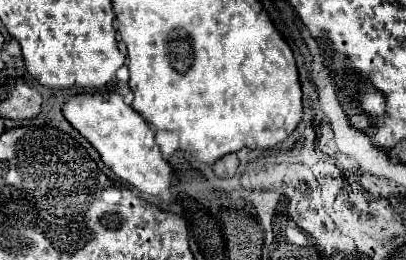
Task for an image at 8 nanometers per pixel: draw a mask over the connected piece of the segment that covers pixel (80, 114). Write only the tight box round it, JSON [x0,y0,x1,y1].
[61,93,171,195]

